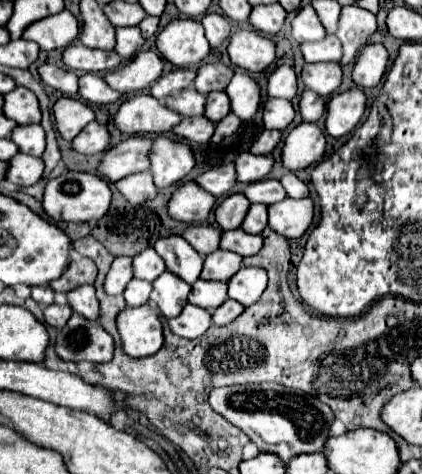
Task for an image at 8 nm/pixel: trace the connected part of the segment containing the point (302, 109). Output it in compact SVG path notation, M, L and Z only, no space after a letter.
M305 90L299 100L299 114L303 122L317 122L323 116L323 98L311 90Z

